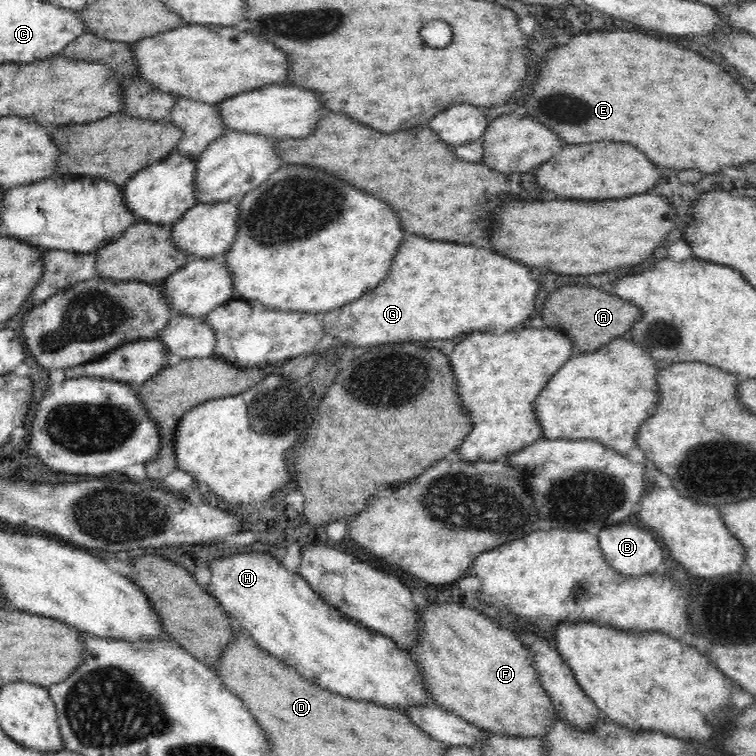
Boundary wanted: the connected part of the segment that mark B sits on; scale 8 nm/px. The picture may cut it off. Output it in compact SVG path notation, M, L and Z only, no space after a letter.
M635 522L627 524L612 525L601 529L598 535L599 545L604 553L604 558L608 561L608 565L615 570L620 570L622 574L632 574L632 576L642 576L642 574L650 574L663 567L662 558L664 554L663 546L660 540L650 529L644 530L644 527Z

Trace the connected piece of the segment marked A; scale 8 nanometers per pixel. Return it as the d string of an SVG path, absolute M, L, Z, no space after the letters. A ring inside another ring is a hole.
M568 286L568 288L560 288L558 292L554 292L548 298L542 316L550 328L562 328L562 330L568 328L566 332L572 336L576 350L580 350L580 354L582 354L582 352L598 350L598 346L604 346L610 340L628 332L638 320L642 320L642 310L640 310L640 306L634 306L628 300L622 300L614 294L606 294L602 288Z

